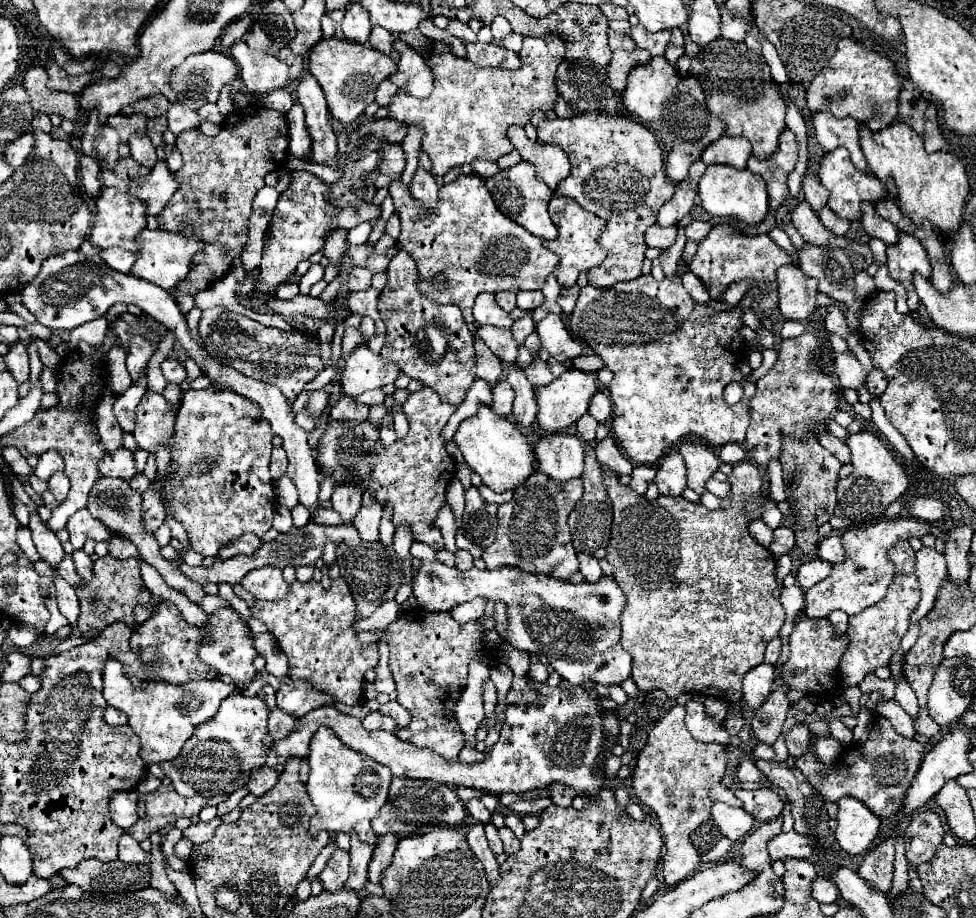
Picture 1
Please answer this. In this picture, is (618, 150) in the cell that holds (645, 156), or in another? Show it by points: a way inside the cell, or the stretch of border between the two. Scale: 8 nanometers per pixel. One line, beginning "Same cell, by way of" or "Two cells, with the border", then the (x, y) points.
Same cell, by way of (632, 154)

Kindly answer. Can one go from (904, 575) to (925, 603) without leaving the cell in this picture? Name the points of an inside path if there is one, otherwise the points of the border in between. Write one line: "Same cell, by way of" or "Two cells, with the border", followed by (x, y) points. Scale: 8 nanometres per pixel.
Two cells, with the border (896, 655), (901, 639), (908, 631), (909, 617), (916, 609), (920, 599), (920, 589), (914, 570), (916, 552)

